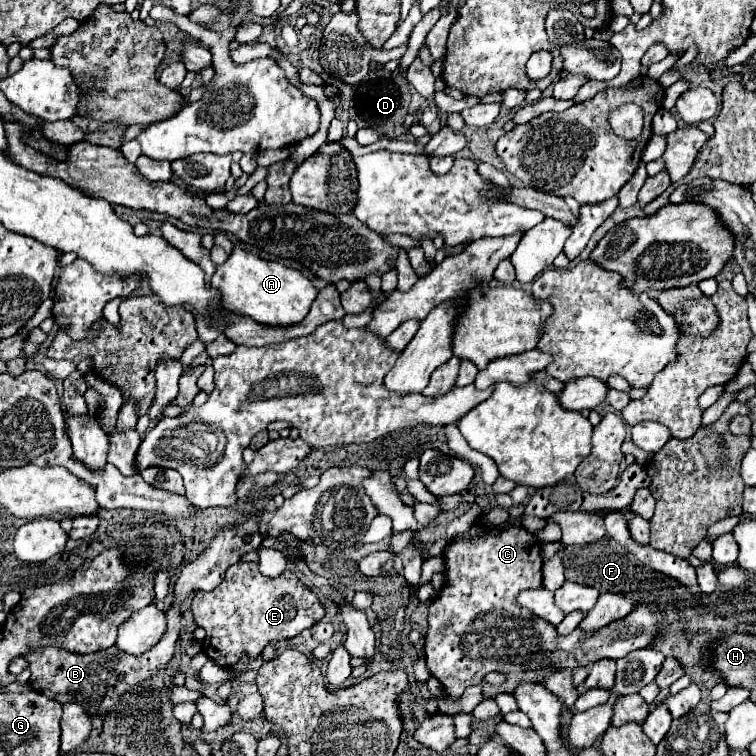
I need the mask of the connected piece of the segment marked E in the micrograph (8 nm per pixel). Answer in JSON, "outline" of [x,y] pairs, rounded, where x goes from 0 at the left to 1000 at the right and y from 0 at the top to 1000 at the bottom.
{"outline":[[[339,743],[304,749],[296,767],[280,783],[259,783],[251,807],[257,823],[272,833],[267,860],[296,884],[323,873],[323,865],[328,873],[339,870],[354,849],[389,844],[429,815],[429,804],[418,786],[386,757],[378,754],[365,765],[352,765],[344,759]]]}

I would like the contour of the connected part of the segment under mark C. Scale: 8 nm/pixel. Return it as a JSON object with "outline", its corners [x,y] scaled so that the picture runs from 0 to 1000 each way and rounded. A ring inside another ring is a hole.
{"outline":[[[683,696],[669,701],[635,698],[638,712],[622,717],[616,714],[619,706],[608,706],[587,728],[590,775],[566,810],[563,878],[595,923],[603,926],[614,910],[624,905],[638,907],[640,923],[680,915],[685,902],[717,902],[725,886],[778,881],[794,870],[825,870],[836,860],[854,857],[868,841],[878,817],[868,810],[868,802],[852,802],[849,796],[828,817],[788,839],[772,841],[767,833],[759,833],[751,841],[738,841],[733,828],[683,796],[688,780],[712,778],[717,772],[714,714]],[[646,889],[667,892],[669,902],[661,907],[643,902],[640,894]]]}

